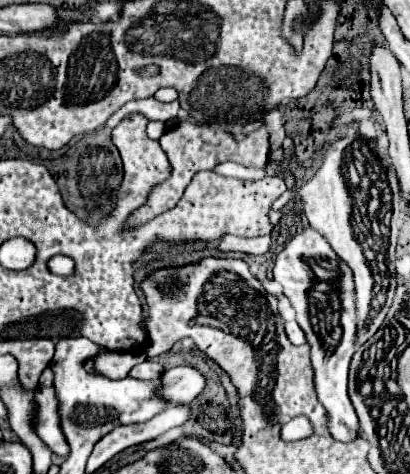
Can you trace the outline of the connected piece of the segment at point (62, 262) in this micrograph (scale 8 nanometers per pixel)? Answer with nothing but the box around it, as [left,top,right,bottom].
[49,255,73,275]

